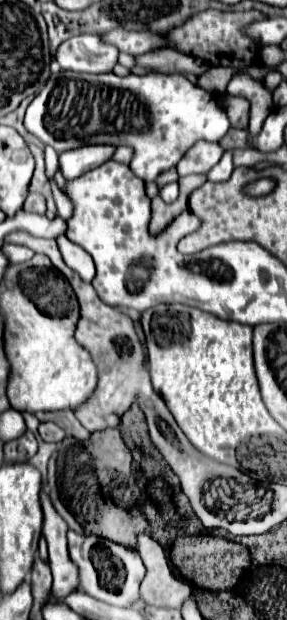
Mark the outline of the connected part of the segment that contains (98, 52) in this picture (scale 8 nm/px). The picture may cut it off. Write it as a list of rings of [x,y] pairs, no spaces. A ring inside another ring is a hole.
[[[83,33],[63,41],[57,47],[55,61],[61,69],[77,73],[101,73],[113,69],[113,65],[117,63],[117,55],[117,47],[101,43],[97,35]]]

